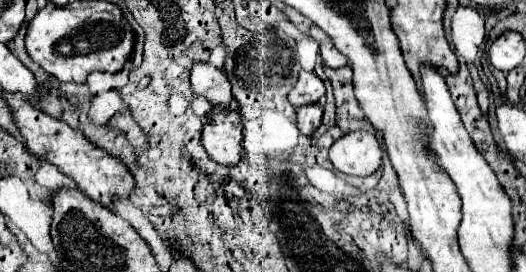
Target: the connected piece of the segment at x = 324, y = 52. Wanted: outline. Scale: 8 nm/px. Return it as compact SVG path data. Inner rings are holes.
M312 27L310 29L310 35L320 43L320 55L322 55L322 61L324 61L326 67L340 69L340 67L346 65L346 57L334 47L332 41L328 41L328 37L318 27Z

